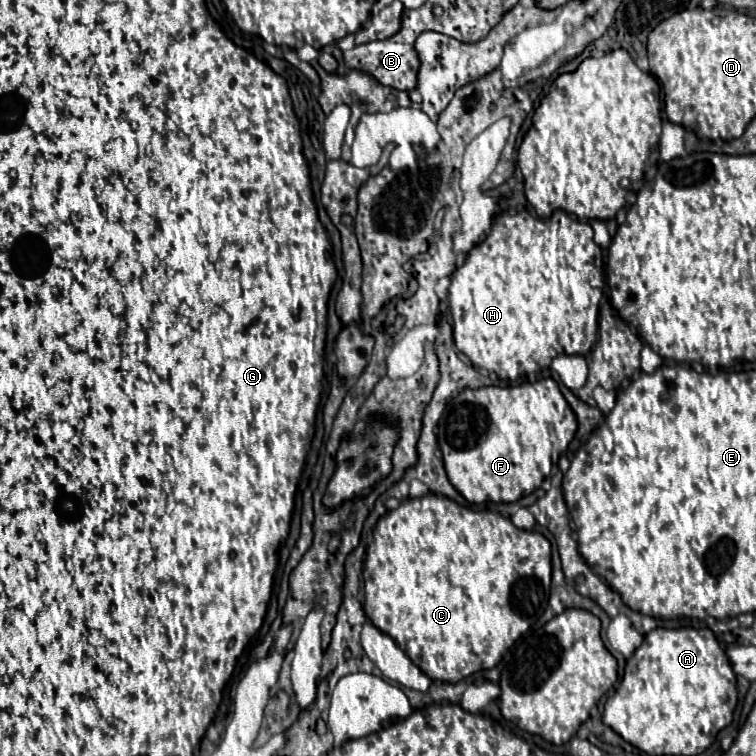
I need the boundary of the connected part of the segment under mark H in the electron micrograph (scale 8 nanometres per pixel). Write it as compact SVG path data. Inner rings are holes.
M517 211L517 213L501 213L491 231L487 233L487 237L477 243L465 257L461 267L455 267L455 271L451 273L451 285L449 285L449 311L453 317L453 339L455 345L461 353L465 353L469 357L469 361L479 367L485 369L489 373L495 373L497 377L505 379L505 381L515 381L524 375L537 374L545 367L551 365L553 357L557 355L585 355L589 353L589 349L593 347L593 343L597 341L597 327L599 327L599 301L603 295L603 251L601 247L593 241L593 229L589 223L579 221L577 217L569 215L567 211L555 211L551 217L541 219L541 217L533 217L527 211Z

